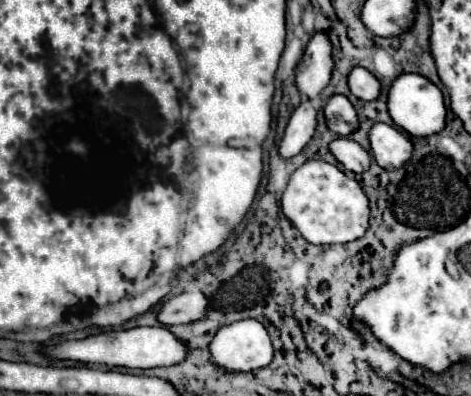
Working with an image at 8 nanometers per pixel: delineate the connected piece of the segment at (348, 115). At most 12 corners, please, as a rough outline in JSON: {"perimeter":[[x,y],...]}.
{"perimeter":[[329,98],[325,120],[331,132],[349,136],[359,118],[349,98]]}

